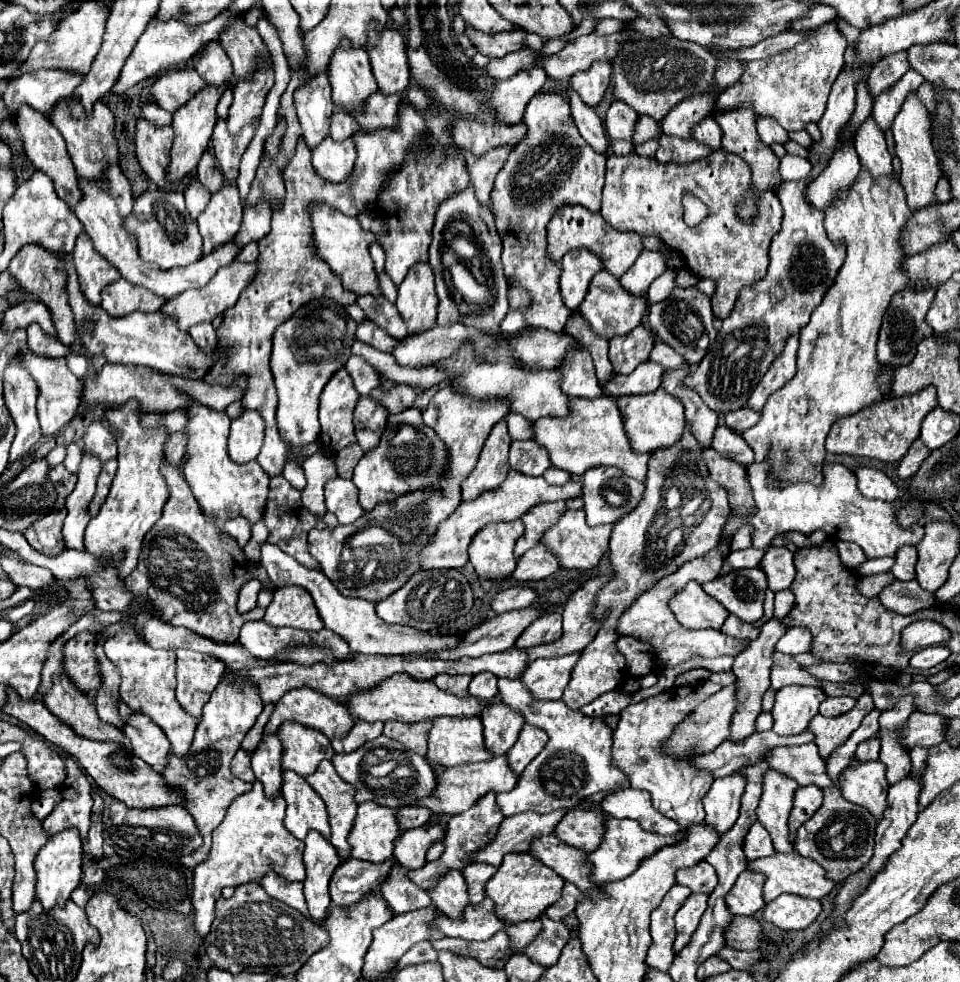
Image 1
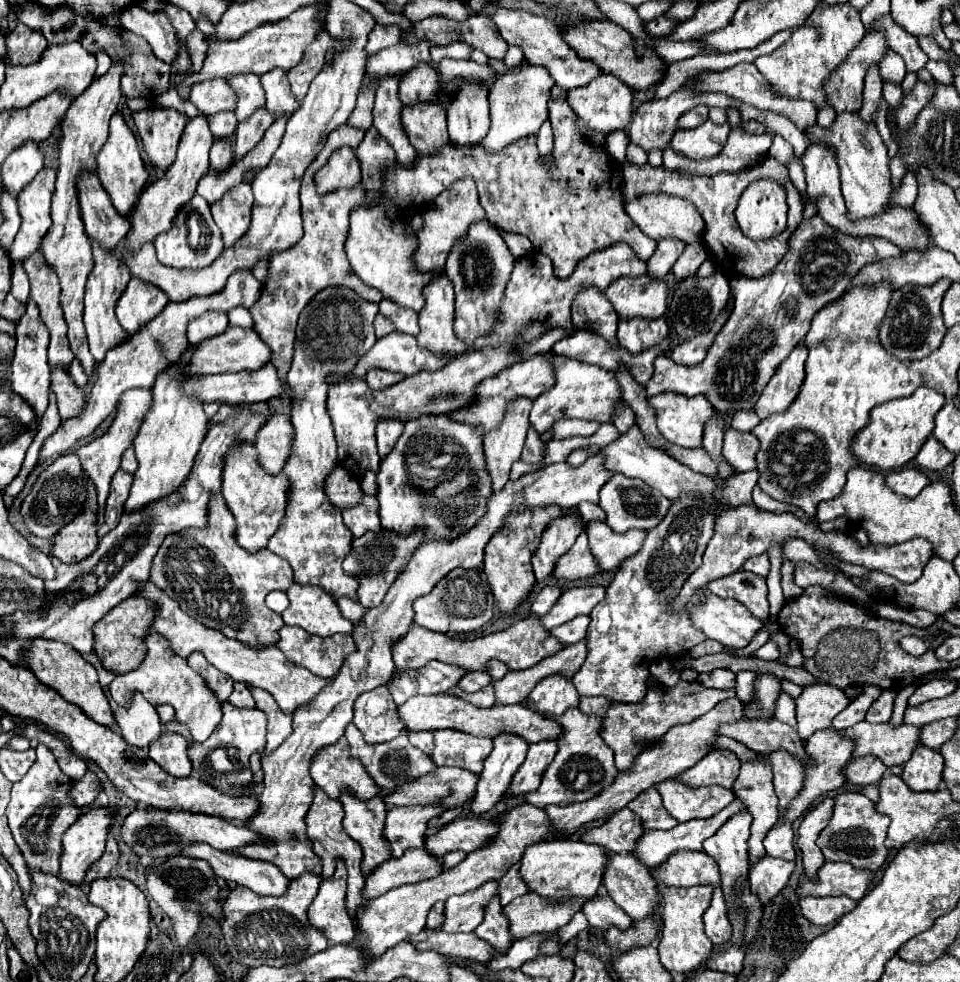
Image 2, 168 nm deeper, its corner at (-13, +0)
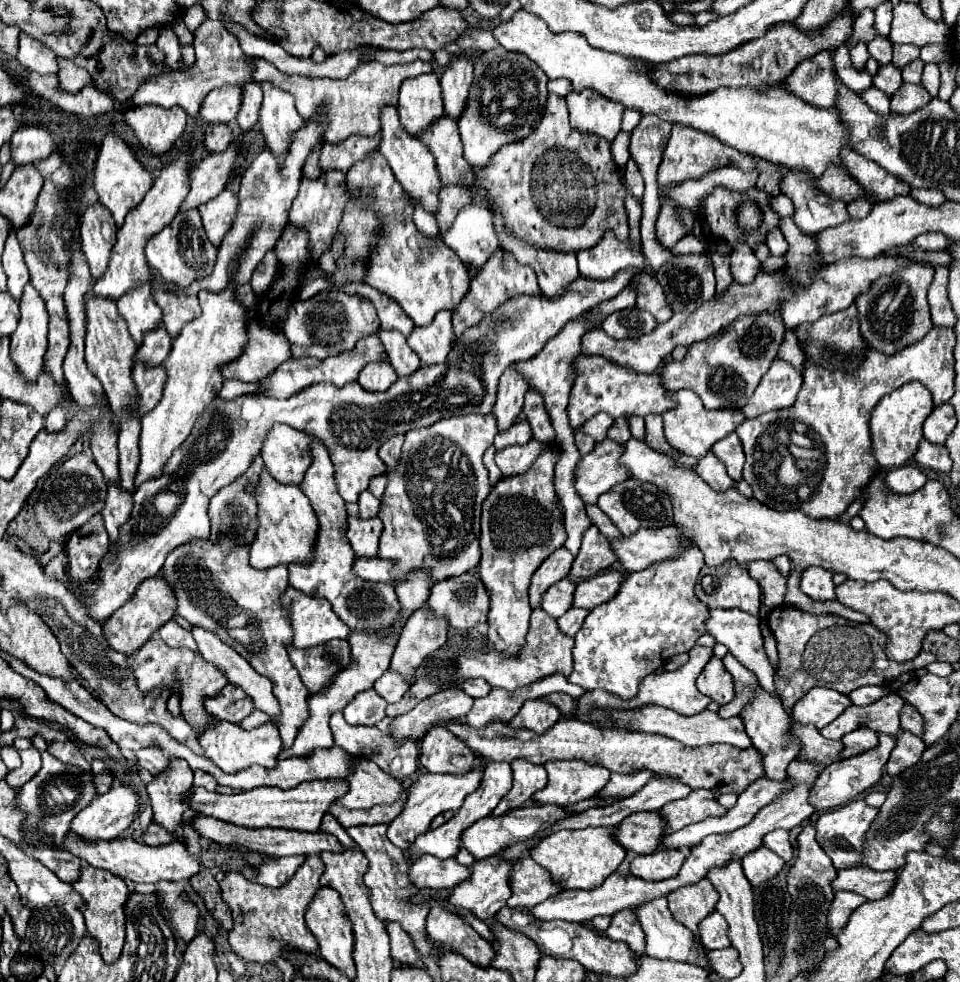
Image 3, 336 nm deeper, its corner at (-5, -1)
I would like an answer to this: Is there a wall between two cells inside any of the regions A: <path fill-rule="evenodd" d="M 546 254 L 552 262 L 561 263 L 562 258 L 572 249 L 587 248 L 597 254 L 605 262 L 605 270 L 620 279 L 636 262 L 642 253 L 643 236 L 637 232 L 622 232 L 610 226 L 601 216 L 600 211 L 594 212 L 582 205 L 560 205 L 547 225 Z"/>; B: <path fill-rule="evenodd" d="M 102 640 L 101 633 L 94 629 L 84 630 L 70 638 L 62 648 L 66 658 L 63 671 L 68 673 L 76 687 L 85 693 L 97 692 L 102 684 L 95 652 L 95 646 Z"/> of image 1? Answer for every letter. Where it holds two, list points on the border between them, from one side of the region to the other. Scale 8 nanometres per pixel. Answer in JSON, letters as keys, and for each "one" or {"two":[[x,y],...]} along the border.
{"A":"one","B":"one"}

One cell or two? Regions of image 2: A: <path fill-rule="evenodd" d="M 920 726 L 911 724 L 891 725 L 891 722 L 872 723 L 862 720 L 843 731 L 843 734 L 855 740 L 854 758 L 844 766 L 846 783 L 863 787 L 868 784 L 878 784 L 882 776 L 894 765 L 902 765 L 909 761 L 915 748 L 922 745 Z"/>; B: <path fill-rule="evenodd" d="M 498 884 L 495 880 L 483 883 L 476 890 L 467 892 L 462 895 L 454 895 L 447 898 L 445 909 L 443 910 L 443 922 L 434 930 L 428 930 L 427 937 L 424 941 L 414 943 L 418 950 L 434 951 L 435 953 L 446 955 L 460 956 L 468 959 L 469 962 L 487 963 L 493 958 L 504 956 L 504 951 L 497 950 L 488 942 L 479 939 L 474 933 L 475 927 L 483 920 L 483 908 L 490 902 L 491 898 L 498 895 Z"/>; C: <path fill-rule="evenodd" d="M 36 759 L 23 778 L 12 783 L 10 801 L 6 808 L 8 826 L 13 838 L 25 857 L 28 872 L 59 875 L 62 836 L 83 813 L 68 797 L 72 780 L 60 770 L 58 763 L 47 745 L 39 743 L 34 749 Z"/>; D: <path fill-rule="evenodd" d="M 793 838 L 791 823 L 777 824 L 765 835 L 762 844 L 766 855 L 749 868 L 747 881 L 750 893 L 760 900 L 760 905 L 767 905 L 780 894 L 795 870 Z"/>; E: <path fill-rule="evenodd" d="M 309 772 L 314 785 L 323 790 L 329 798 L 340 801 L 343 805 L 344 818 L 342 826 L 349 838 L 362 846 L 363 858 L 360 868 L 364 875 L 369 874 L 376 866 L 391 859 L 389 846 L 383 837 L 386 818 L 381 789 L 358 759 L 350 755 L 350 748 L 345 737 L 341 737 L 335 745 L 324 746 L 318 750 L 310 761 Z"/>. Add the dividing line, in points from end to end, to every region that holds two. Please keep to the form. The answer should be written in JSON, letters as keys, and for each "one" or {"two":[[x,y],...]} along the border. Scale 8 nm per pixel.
{"A":{"two":[[854,757],[871,753],[877,756],[888,768]]},"B":{"two":[[433,930],[441,930],[447,933],[473,932]]},"C":"one","D":{"two":[[765,855],[779,857],[793,861]]},"E":{"two":[[380,794],[368,800],[361,800],[349,790],[346,790],[339,797],[340,800]]}}

